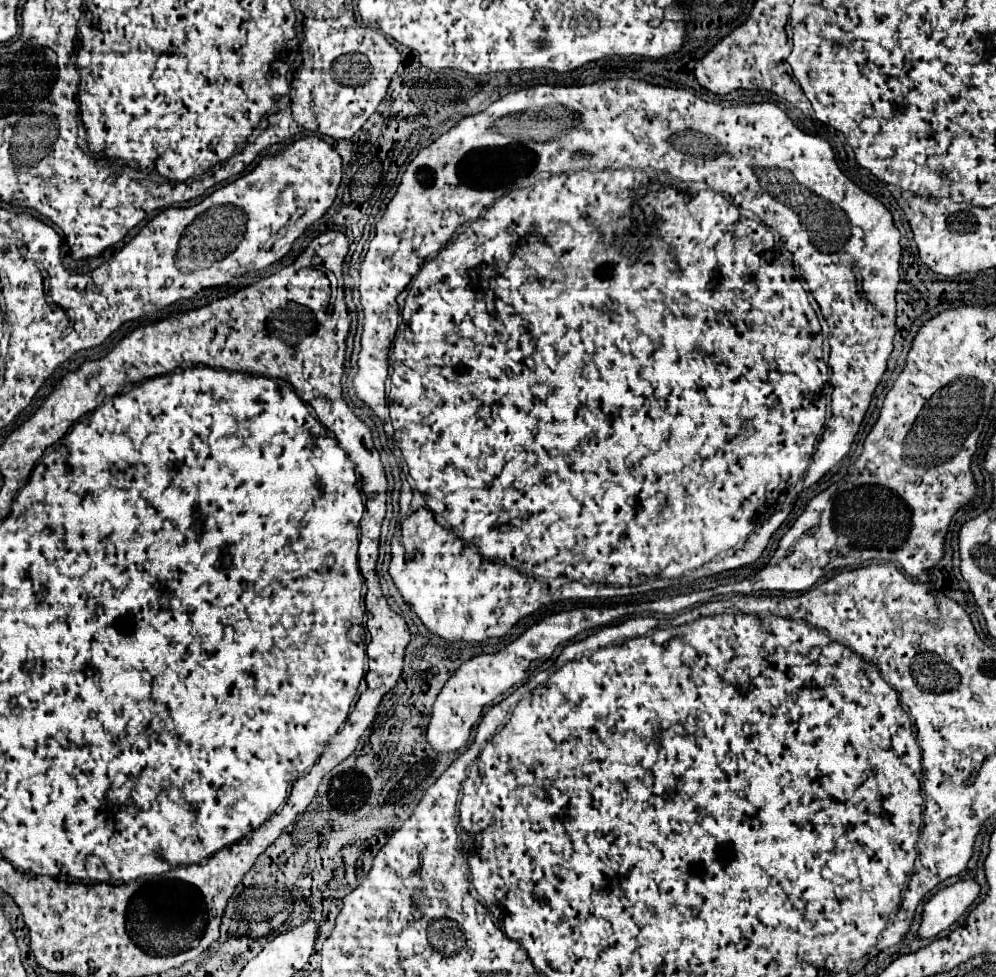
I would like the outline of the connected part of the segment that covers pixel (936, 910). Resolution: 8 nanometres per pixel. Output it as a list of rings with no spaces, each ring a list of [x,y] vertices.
[[[960,880],[936,892],[922,908],[918,938],[936,938],[940,932],[948,930],[950,924],[954,924],[978,898],[978,894],[980,886],[974,880]]]

